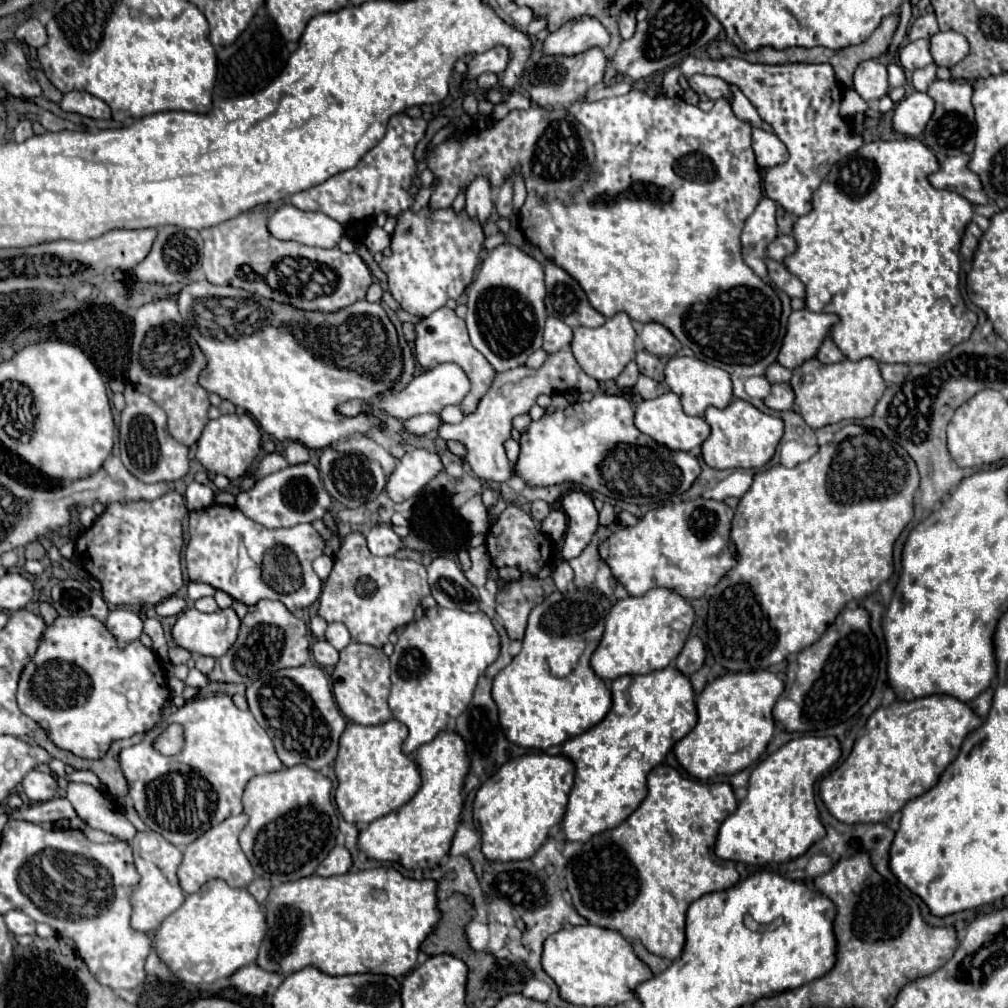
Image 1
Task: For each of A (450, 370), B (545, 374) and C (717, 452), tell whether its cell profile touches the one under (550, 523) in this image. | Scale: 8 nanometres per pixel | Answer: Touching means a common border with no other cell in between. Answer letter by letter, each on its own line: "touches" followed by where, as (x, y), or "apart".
A: apart
B: apart
C: apart

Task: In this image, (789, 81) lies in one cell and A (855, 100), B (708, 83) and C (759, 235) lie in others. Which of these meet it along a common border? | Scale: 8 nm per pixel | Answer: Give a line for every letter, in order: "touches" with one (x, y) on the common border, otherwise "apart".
A: touches (839, 106)
B: touches (711, 75)
C: touches (772, 198)

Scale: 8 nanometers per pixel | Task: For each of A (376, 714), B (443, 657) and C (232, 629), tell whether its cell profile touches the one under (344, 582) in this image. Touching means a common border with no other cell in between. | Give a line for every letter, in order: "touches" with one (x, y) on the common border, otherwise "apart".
A: touches (367, 644)
B: touches (406, 625)
C: apart

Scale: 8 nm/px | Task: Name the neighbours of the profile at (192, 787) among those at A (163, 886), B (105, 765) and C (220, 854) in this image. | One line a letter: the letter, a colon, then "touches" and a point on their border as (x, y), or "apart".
A: touches (163, 836)
B: touches (122, 771)
C: touches (210, 828)

